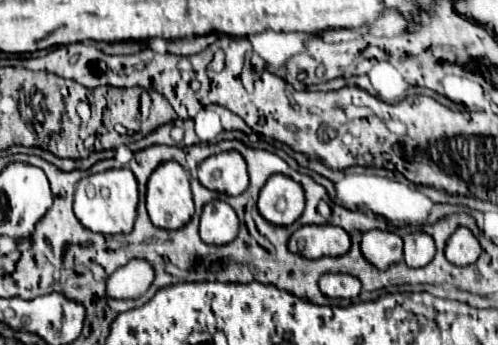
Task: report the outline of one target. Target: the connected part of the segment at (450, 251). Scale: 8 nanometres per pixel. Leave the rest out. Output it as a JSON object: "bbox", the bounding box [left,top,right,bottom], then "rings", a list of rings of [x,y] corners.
{"bbox":[445,228,481,266],"rings":[[[459,228],[447,242],[445,248],[445,256],[451,264],[457,266],[469,266],[473,264],[481,254],[481,246],[477,242],[477,238],[467,230],[467,228]]]}

